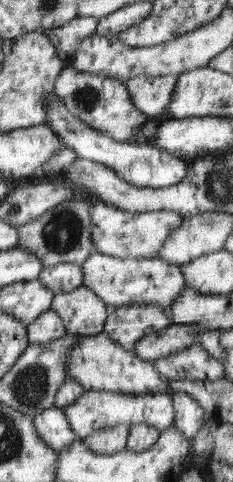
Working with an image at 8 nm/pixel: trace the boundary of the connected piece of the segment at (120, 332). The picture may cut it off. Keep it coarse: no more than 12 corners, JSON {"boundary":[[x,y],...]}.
{"boundary":[[126,305],[103,330],[132,351],[146,333],[166,328],[162,307]]}

